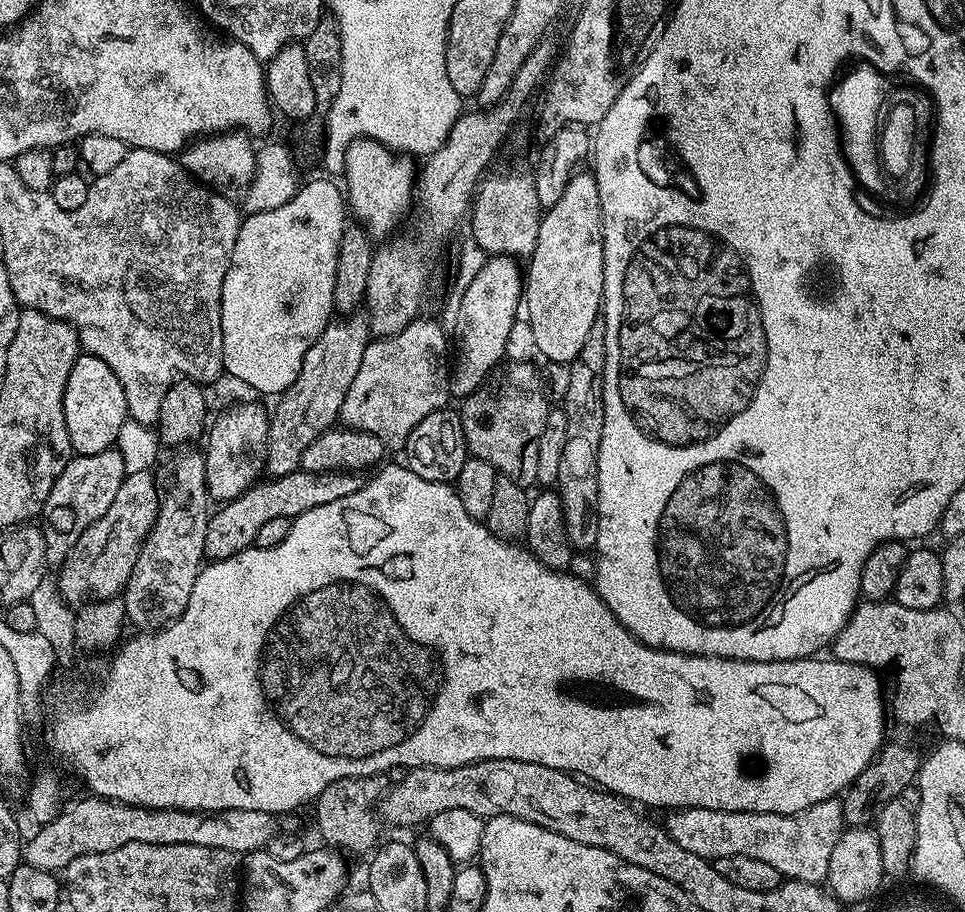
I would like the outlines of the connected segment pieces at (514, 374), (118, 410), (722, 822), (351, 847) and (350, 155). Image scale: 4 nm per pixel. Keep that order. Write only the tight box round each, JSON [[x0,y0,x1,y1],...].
[[458,363,550,489],[64,354,130,455],[667,798,846,885],[314,774,389,854],[342,138,418,238]]

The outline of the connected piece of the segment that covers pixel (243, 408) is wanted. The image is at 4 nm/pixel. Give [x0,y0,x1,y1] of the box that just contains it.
[202,404,269,502]

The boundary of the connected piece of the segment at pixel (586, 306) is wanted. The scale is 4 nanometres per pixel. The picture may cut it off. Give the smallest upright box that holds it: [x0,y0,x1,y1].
[522,171,604,365]

